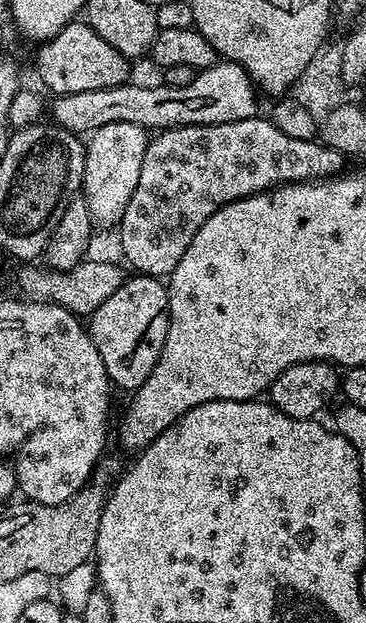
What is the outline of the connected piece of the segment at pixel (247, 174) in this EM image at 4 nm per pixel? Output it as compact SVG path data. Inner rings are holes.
M267 116L212 126L172 126L148 141L137 188L117 223L119 246L132 271L166 279L181 264L193 236L223 206L289 182L314 182L338 175L345 155L319 140L293 140Z

